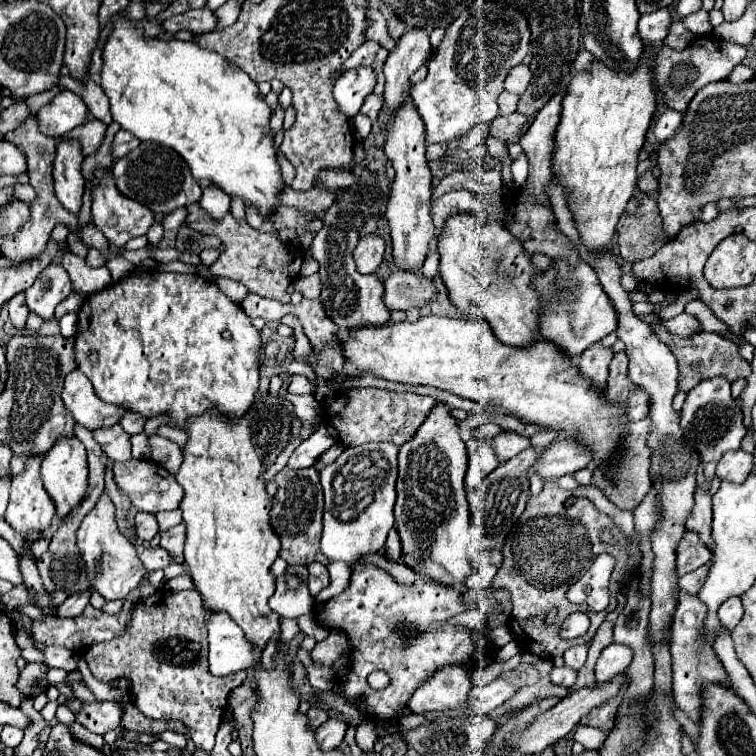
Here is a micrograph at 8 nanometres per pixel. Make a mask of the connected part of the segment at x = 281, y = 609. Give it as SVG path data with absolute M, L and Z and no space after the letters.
M292 565L284 575L276 579L276 591L270 597L270 607L280 617L296 619L306 615L314 607L314 597L308 591L308 569L304 565Z

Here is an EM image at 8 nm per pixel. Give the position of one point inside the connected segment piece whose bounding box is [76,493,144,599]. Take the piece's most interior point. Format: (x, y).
(111, 559)

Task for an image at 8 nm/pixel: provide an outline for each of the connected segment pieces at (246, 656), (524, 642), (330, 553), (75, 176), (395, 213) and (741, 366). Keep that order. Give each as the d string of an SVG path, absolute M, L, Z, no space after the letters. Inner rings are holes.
M210 611L206 615L206 627L210 643L208 663L214 675L230 675L240 669L248 669L262 659L262 653L246 641L242 629L234 625L228 613Z
M546 479L544 489L528 499L522 517L516 521L514 529L510 529L504 541L502 555L504 555L504 563L498 569L492 587L506 589L512 595L512 615L508 625L514 633L514 639L520 643L520 649L526 653L534 653L542 659L560 657L570 645L592 641L594 633L602 625L608 611L614 611L618 593L628 585L626 573L630 561L630 539L614 525L612 517L600 513L600 521L598 521L598 509L594 507L592 501L584 497L574 497L570 491L560 489L552 479ZM602 529L618 531L618 541L620 541L618 549L606 547L600 541L598 535ZM600 553L614 553L618 557L618 563L610 577L610 605L602 613L588 613L590 629L584 637L566 641L560 637L560 625L566 621L568 615L582 611L580 607L572 605L566 599L568 585L580 579ZM552 607L558 609L558 619L556 625L548 627L544 623L544 615Z
M366 443L348 447L328 467L320 471L324 489L324 531L320 549L330 561L354 563L362 555L376 553L394 525L398 477L398 447L392 443Z
M60 141L56 147L54 189L62 207L72 215L78 215L82 209L82 195L86 183L80 173L82 157L84 155L78 141Z
M404 103L402 109L398 109L394 117L390 117L390 121L392 121L392 129L386 133L384 151L396 169L396 177L392 181L390 199L386 207L386 219L392 231L392 247L394 247L392 257L398 269L420 275L420 269L428 257L428 245L432 241L432 231L436 231L432 225L432 217L430 217L432 175L430 175L428 161L424 157L424 151L426 151L424 123L420 115L408 103Z
M658 323L652 325L654 333L658 333L658 337L670 345L670 349L674 351L676 359L678 359L678 369L680 369L680 375L678 375L678 387L688 391L692 389L694 385L698 385L700 381L704 379L710 379L710 377L726 377L730 383L740 379L740 377L750 377L752 375L752 367L748 361L744 361L740 355L738 355L738 347L732 343L732 341L726 341L724 337L716 335L716 333L696 333L692 337L678 337L678 335L672 335L672 333L666 333L666 329L662 329Z

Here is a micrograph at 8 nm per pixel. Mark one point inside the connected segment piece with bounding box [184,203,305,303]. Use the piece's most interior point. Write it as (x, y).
(259, 261)

